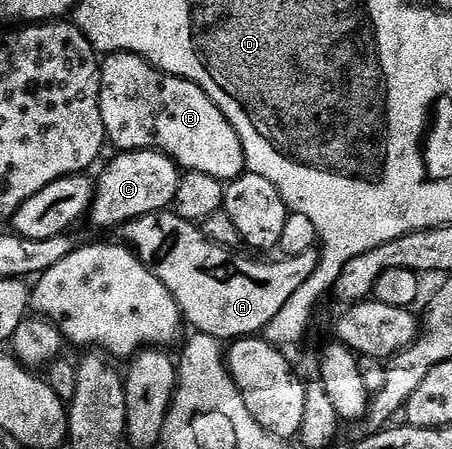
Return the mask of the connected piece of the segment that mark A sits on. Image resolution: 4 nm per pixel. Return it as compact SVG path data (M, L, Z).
M160 212L146 214L121 227L122 241L130 246L139 258L173 292L177 304L181 308L184 319L192 331L208 334L220 340L238 340L250 338L266 331L267 325L285 308L290 298L302 290L306 282L310 282L313 272L319 267L318 249L301 252L292 258L284 257L283 262L258 262L255 258L246 258L243 254L235 254L234 249L213 244L203 235L196 223L186 222L180 214Z

